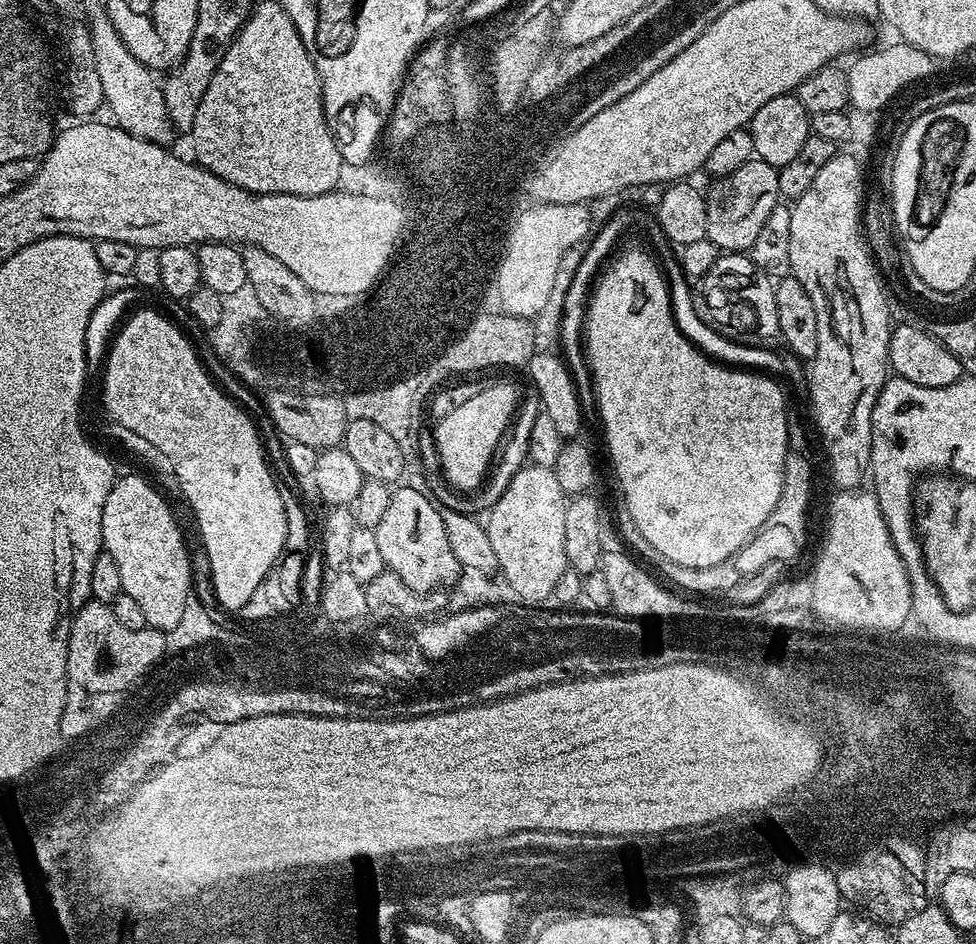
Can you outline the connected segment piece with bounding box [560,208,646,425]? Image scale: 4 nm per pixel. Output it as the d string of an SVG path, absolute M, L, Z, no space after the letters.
M628 208L618 209L600 228L595 231L589 244L585 247L585 254L579 262L574 276L566 290L564 302L562 304L563 312L560 320L560 344L561 355L572 375L572 380L576 386L576 393L579 398L581 417L588 425L599 423L599 409L596 407L595 387L592 383L591 371L589 369L586 357L586 350L583 344L584 329L587 319L587 301L595 279L601 266L605 263L604 258L613 250L618 240L635 225L641 227L645 223L645 216L634 212Z

